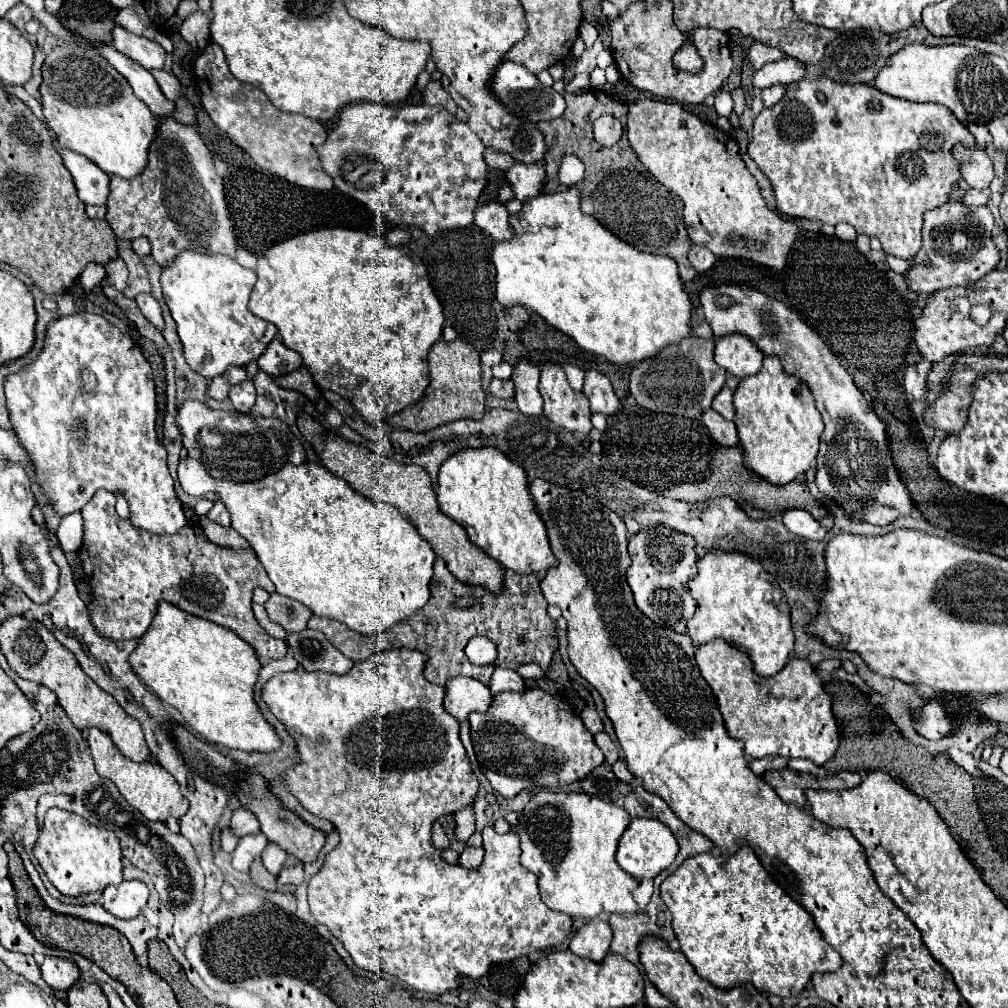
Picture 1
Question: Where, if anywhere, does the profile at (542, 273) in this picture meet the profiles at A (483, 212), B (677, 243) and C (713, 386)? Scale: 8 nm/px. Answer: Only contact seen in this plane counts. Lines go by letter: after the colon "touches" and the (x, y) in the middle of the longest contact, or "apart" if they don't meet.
A: touches (514, 231)
B: touches (623, 239)
C: touches (662, 349)

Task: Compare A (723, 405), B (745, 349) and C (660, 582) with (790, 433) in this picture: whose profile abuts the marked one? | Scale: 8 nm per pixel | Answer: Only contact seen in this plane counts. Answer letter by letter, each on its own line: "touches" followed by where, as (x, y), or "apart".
A: touches (734, 406)
B: touches (758, 372)
C: apart

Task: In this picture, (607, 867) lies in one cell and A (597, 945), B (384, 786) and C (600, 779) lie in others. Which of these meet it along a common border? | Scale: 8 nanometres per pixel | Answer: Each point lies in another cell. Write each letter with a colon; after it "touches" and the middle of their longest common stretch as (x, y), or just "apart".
A: touches (596, 916)
B: touches (537, 881)
C: touches (597, 797)

